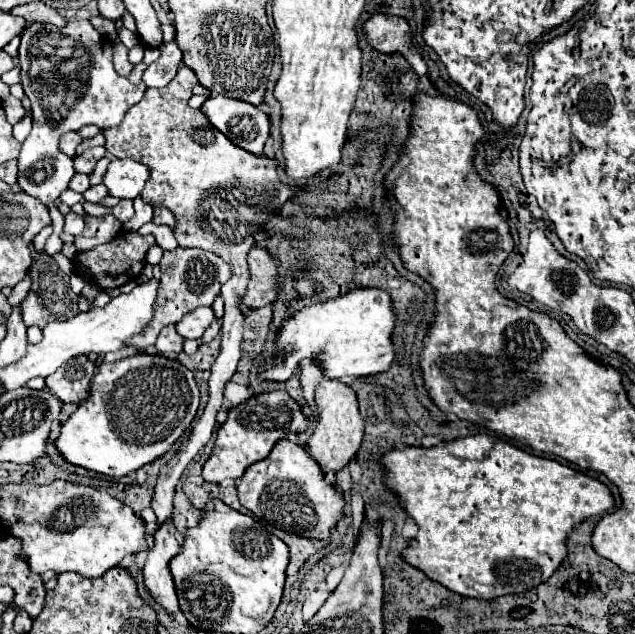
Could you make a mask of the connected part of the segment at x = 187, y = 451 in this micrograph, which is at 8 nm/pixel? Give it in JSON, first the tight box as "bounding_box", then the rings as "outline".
{"bounding_box":[106,66,298,524],"outline":[[[180,66],[174,80],[164,88],[148,88],[144,98],[128,110],[120,126],[106,128],[108,154],[116,158],[132,158],[148,166],[150,176],[142,190],[142,200],[150,206],[166,206],[174,212],[178,226],[174,236],[180,246],[196,246],[202,250],[212,250],[232,268],[232,278],[222,286],[222,296],[226,304],[226,314],[222,318],[222,346],[220,354],[212,364],[212,374],[208,380],[210,400],[204,414],[194,424],[190,434],[182,440],[174,458],[160,468],[154,486],[154,498],[150,508],[156,514],[156,524],[172,520],[172,496],[174,488],[188,466],[188,462],[208,444],[212,428],[216,424],[216,414],[222,406],[222,394],[226,382],[234,376],[236,364],[240,360],[240,342],[244,332],[244,316],[238,308],[240,298],[248,284],[248,264],[246,256],[254,246],[254,236],[264,230],[264,224],[276,214],[276,210],[298,194],[296,186],[286,186],[278,180],[276,160],[266,156],[254,156],[238,146],[234,146],[220,130],[216,130],[200,110],[188,106],[192,88],[198,84],[196,74],[188,66]]]}

